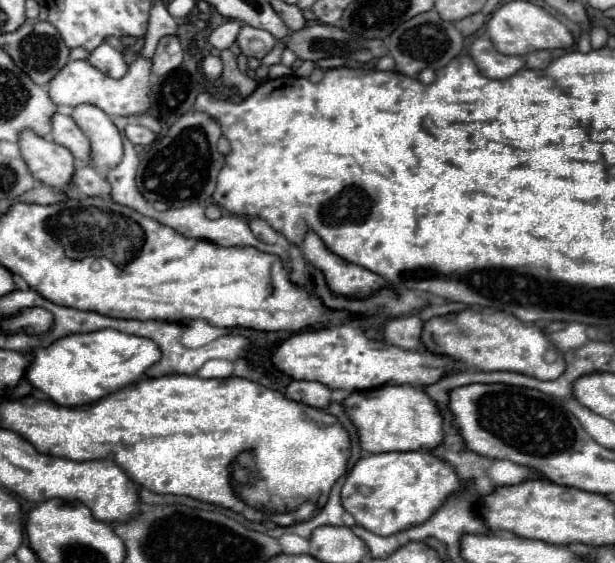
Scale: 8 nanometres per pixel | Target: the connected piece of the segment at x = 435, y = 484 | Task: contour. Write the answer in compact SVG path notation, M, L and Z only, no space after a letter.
M425 450L383 452L361 456L355 462L345 478L341 502L359 526L377 536L391 536L409 526L423 524L459 488L461 484L453 468Z

